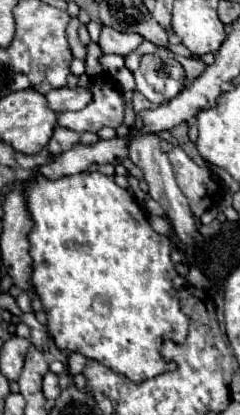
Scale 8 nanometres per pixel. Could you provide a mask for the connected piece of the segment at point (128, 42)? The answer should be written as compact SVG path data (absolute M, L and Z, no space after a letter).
M101 27L101 39L99 47L103 53L115 53L115 55L129 55L143 43L143 37L139 33L121 33L111 27Z

